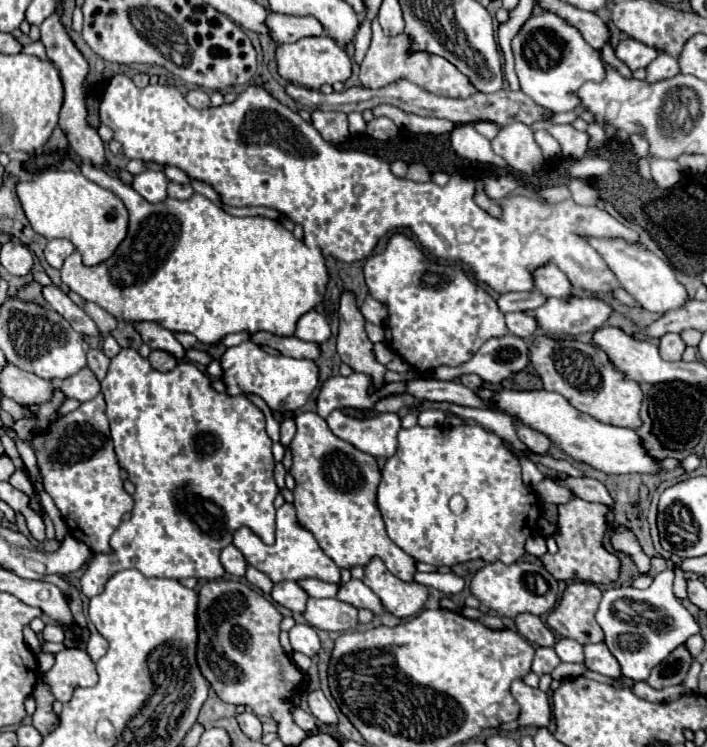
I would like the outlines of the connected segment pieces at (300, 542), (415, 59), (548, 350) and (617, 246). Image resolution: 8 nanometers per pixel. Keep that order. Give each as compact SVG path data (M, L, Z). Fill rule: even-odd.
M284 503L276 511L276 543L274 545L264 545L246 527L236 531L234 545L242 551L248 565L266 573L274 583L302 581L302 579L320 579L326 583L338 583L338 579L340 579L340 569L336 567L336 563L332 563L332 559L328 559L328 555L324 555L324 551L320 551L320 545L316 543L314 535L298 525L292 503Z
M374 21L372 23L372 43L366 51L364 61L360 63L362 85L368 89L380 89L398 79L408 79L408 81L416 83L418 87L422 87L434 95L440 95L440 97L468 99L474 93L478 93L478 89L470 83L470 79L464 73L460 73L448 59L444 59L440 55L426 53L426 51L412 51L412 43L414 43L412 37L406 33L400 33L394 37L384 35L380 25Z
M540 335L530 345L530 361L540 375L544 389L560 393L578 411L588 413L602 423L630 429L640 427L642 391L638 383L624 381L622 375L612 369L608 357L596 345L580 343L574 339L556 341L548 335Z
M586 237L586 241L602 255L608 269L616 275L618 283L640 307L654 313L666 313L686 303L686 289L676 281L674 269L652 251L620 237Z

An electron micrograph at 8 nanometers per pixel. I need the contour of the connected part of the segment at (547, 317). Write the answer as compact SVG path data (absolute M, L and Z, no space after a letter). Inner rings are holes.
M570 295L568 301L552 297L542 307L526 313L536 317L548 335L578 335L604 325L614 315L614 307L594 295Z

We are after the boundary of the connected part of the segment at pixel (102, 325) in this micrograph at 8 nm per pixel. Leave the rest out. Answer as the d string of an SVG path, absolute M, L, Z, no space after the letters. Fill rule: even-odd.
M82 303L82 307L84 307L84 311L86 311L86 315L96 323L96 327L100 329L100 335L110 335L110 331L114 331L116 329L116 325L118 325L118 321L108 313L108 311L104 311L102 307L98 307L96 303Z

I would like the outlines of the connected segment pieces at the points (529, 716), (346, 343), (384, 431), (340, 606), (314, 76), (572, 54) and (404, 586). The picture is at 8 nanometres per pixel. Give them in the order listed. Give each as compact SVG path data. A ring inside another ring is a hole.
M514 681L512 683L512 695L520 705L520 717L512 723L500 725L502 731L516 731L518 727L548 727L552 709L548 695L540 689L532 689L524 685L524 681Z
M344 291L340 297L340 329L338 329L338 355L358 373L368 373L374 381L374 387L380 387L384 381L386 367L380 365L374 357L374 345L368 341L364 329L364 315L356 305L356 295L352 291Z
M332 411L326 423L336 437L368 455L388 459L396 451L396 435L400 431L400 417L396 413L380 413L376 419L354 419L342 411Z
M308 599L304 617L322 631L350 631L358 625L358 609L340 599Z
M304 37L290 45L282 43L276 49L276 63L280 77L308 89L320 89L324 83L334 85L336 81L346 81L352 67L348 53L330 37Z
M540 13L530 17L520 33L512 39L512 51L516 59L520 89L534 103L550 111L572 111L574 107L578 107L578 87L590 79L604 79L600 51L590 47L574 27L568 27L564 19L552 13Z
M376 557L364 567L362 581L380 597L384 609L396 617L416 615L428 597L428 589L424 585L398 579Z

